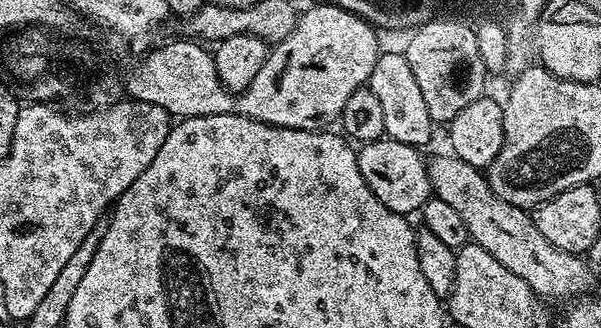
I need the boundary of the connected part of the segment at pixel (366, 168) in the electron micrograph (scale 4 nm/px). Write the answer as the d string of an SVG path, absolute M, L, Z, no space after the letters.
M388 138L373 140L357 148L359 174L363 174L363 182L371 186L371 194L375 194L375 198L379 198L387 210L395 210L400 216L408 217L409 212L420 213L423 205L433 196L429 165L421 154L421 148L413 148Z

